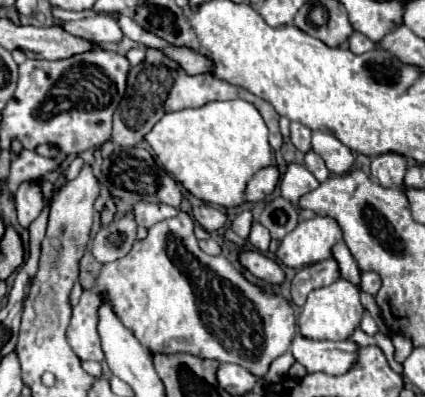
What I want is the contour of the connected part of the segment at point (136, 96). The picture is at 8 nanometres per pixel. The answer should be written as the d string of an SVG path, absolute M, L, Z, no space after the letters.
M148 49L146 51L146 61L130 69L126 95L122 97L122 101L116 109L118 117L114 117L112 141L120 147L132 149L162 119L164 113L172 113L172 111L178 111L178 109L188 109L188 107L202 107L210 101L244 99L244 93L246 93L246 99L250 103L254 103L254 107L258 109L262 99L258 99L256 95L250 95L242 87L234 87L226 81L220 81L218 77L214 77L214 73L202 73L202 75L190 77L172 59L168 59L166 55L162 55L156 49Z

